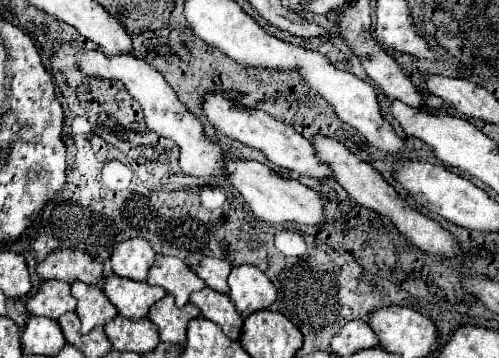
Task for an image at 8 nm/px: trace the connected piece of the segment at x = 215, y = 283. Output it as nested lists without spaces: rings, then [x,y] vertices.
[[[205,257],[195,269],[195,273],[207,283],[207,287],[219,293],[229,291],[229,285],[227,285],[229,271],[231,271],[231,265],[225,259],[215,259],[215,257]]]

